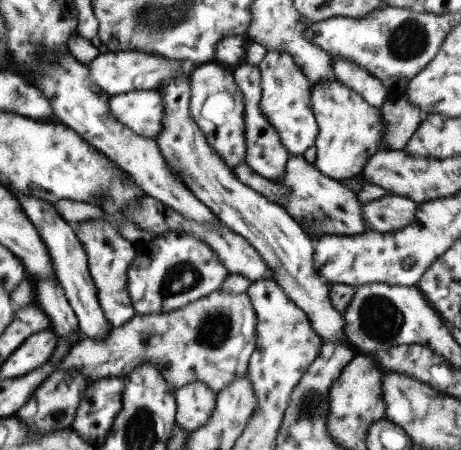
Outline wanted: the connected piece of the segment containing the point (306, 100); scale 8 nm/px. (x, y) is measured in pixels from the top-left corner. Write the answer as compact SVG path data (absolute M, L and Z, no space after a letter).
M267 51L258 63L261 74L261 109L267 120L279 132L283 146L289 155L303 156L309 147L313 147L318 135L313 110L311 109L311 85L303 75L302 69L295 63L293 56L285 51Z

